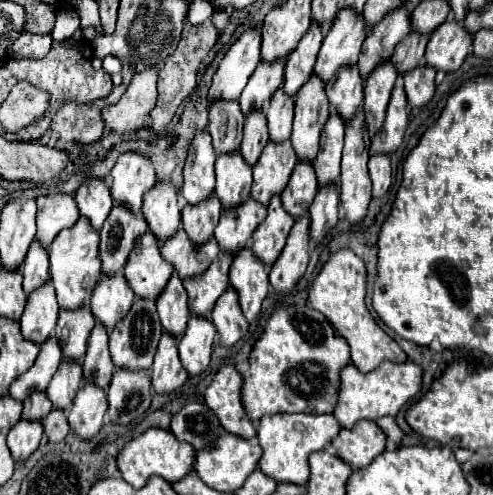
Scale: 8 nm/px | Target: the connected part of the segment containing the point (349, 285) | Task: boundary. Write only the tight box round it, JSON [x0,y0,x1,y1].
[308,249,408,371]

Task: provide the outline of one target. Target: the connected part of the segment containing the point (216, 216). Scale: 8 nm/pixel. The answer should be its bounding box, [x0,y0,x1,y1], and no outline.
[182,195,220,245]

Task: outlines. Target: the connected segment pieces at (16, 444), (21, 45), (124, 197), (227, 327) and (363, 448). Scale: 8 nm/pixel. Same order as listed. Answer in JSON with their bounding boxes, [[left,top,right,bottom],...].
[[8,421,42,463],[8,33,52,59],[110,153,156,213],[210,287,248,347],[332,421,386,469]]

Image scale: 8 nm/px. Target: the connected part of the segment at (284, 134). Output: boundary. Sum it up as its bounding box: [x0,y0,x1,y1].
[268,91,294,143]

